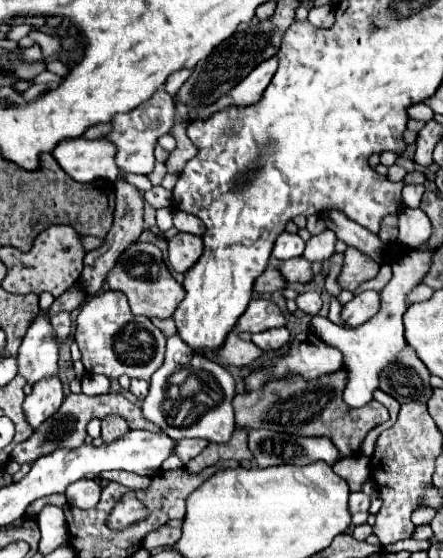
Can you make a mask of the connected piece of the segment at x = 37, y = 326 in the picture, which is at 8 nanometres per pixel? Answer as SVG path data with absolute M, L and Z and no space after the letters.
M49 292L39 295L41 312L31 323L17 355L17 375L27 383L35 383L43 377L57 375L57 343L47 311L55 298Z

